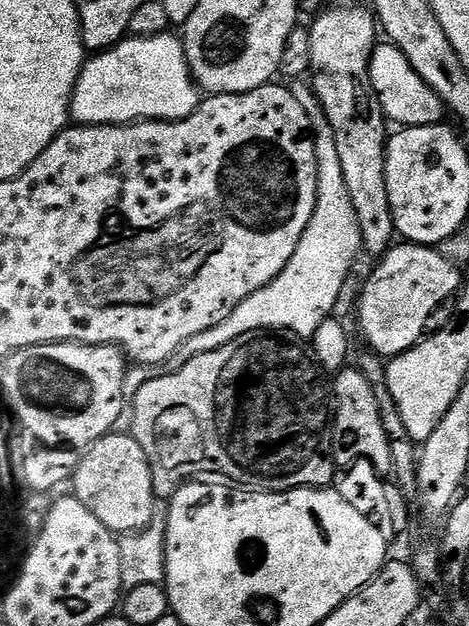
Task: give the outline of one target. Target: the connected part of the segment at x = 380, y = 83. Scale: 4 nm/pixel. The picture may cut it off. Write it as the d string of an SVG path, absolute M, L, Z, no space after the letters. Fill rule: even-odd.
M388 41L378 42L373 48L373 88L379 97L379 105L385 110L386 120L390 124L397 123L398 128L403 127L435 127L446 118L447 108L444 101L415 73L411 61Z

